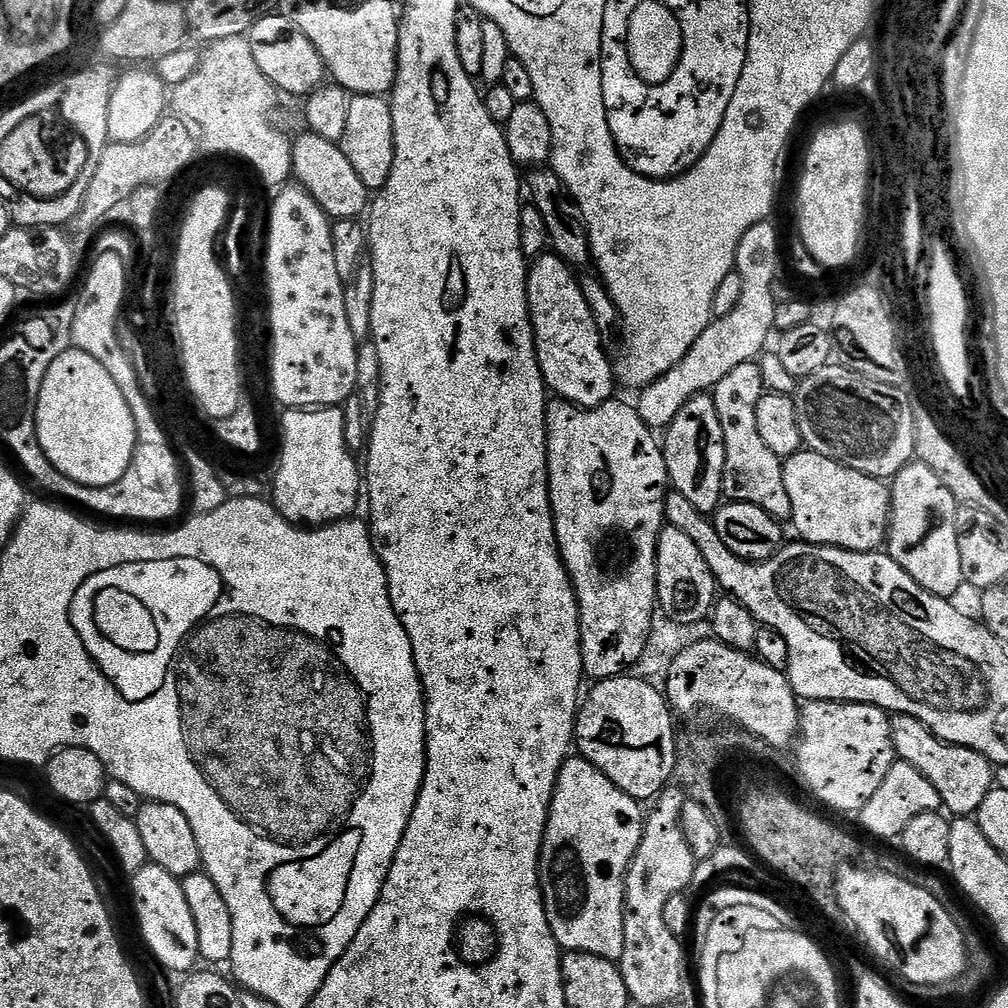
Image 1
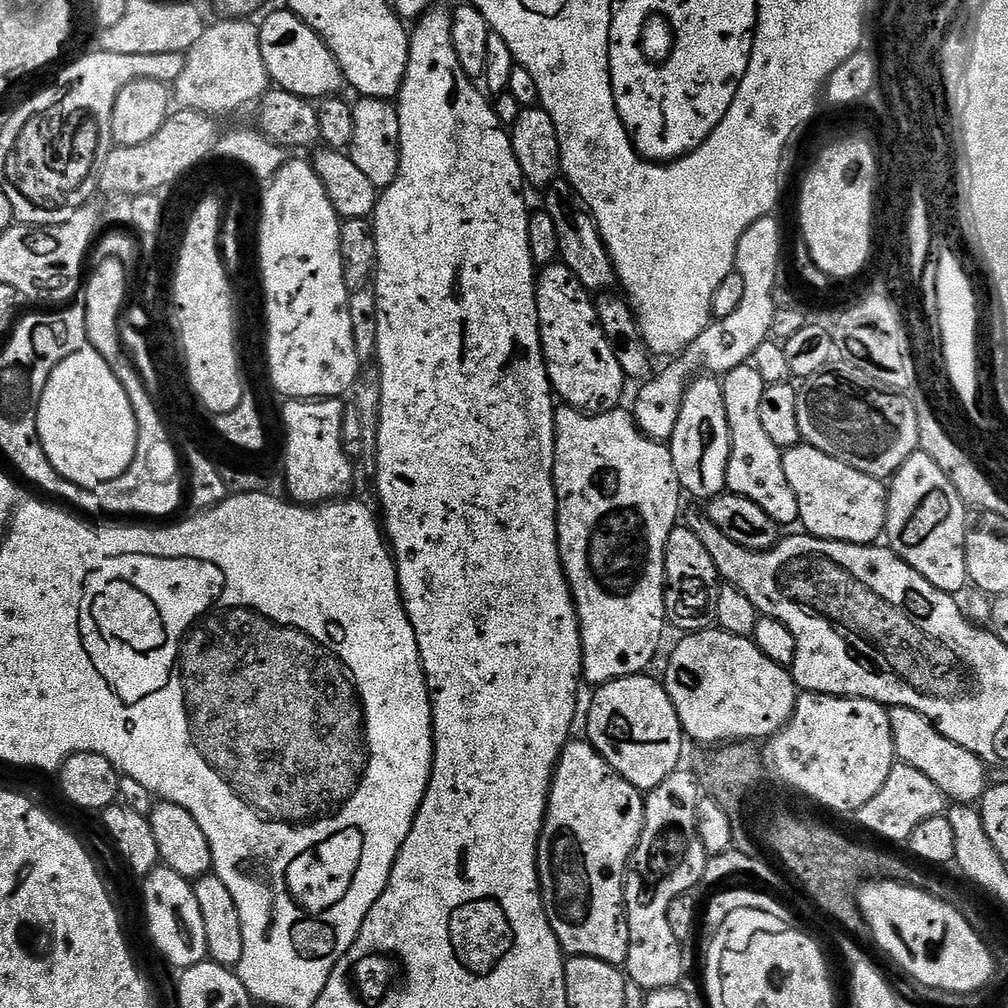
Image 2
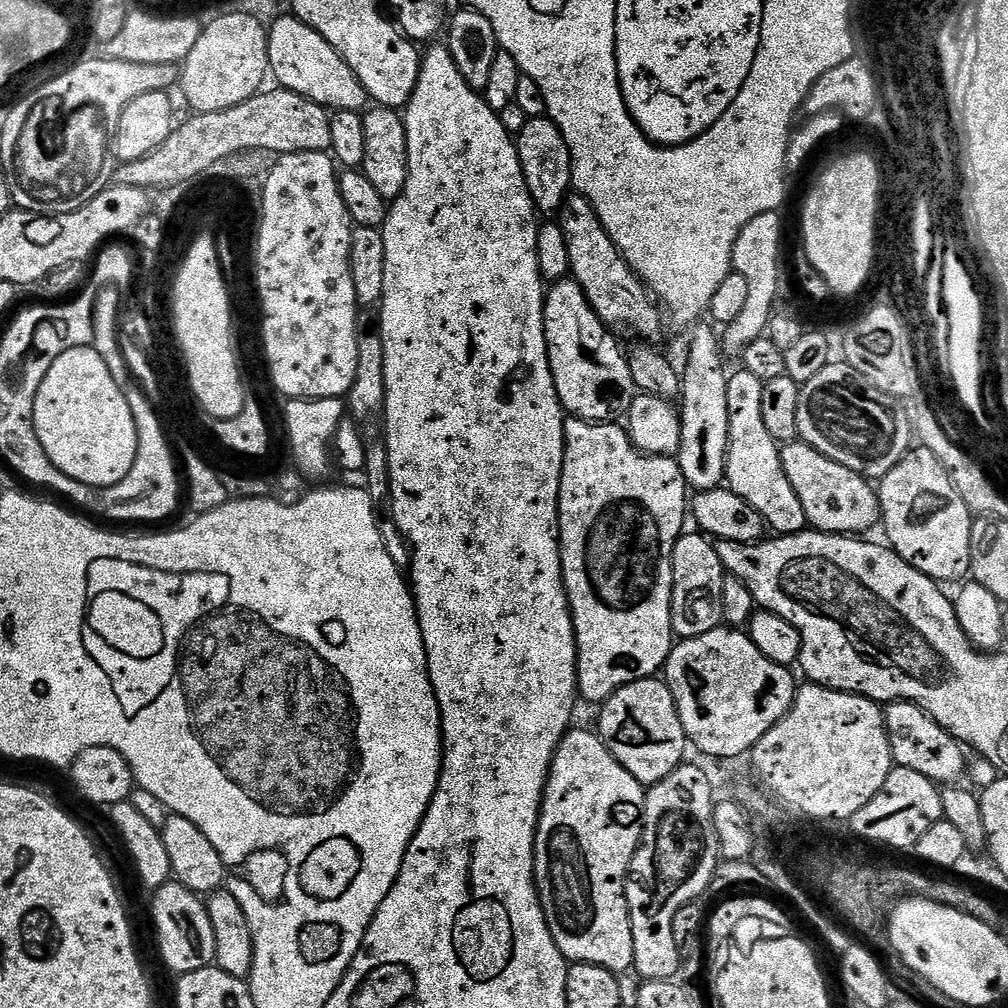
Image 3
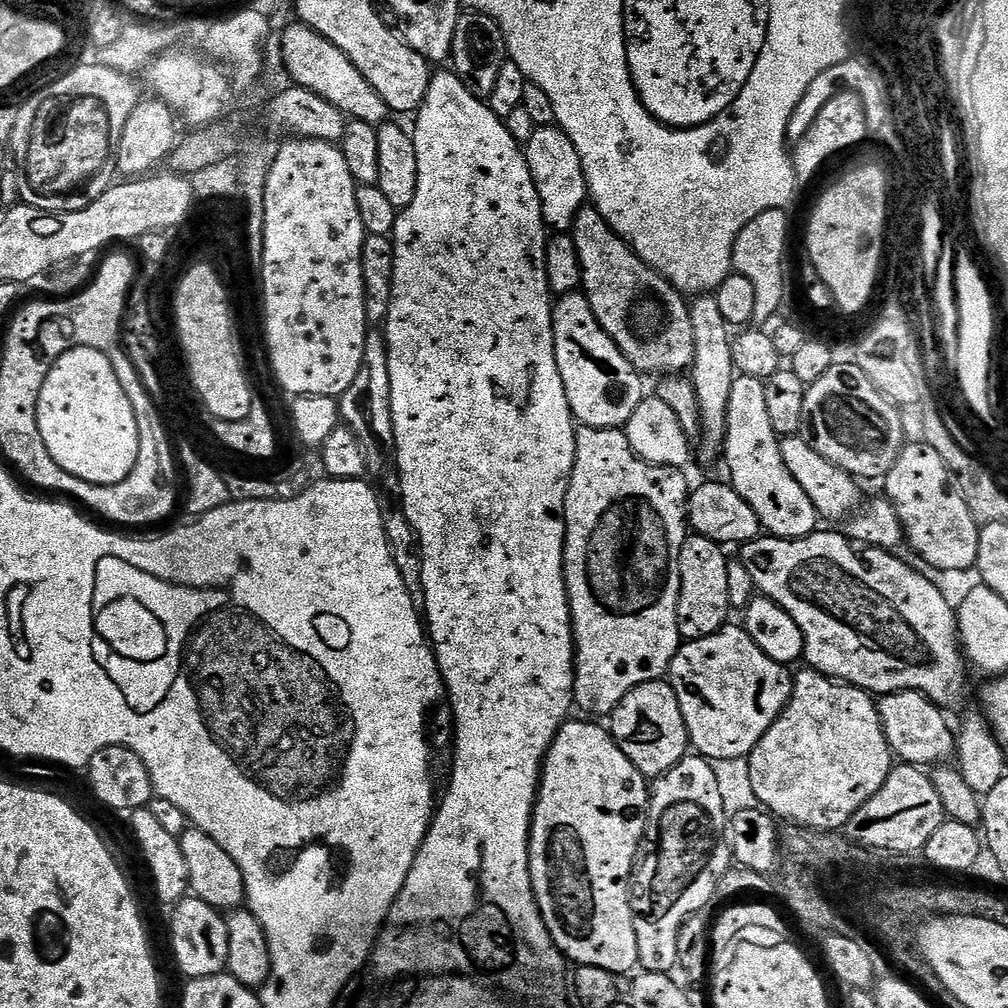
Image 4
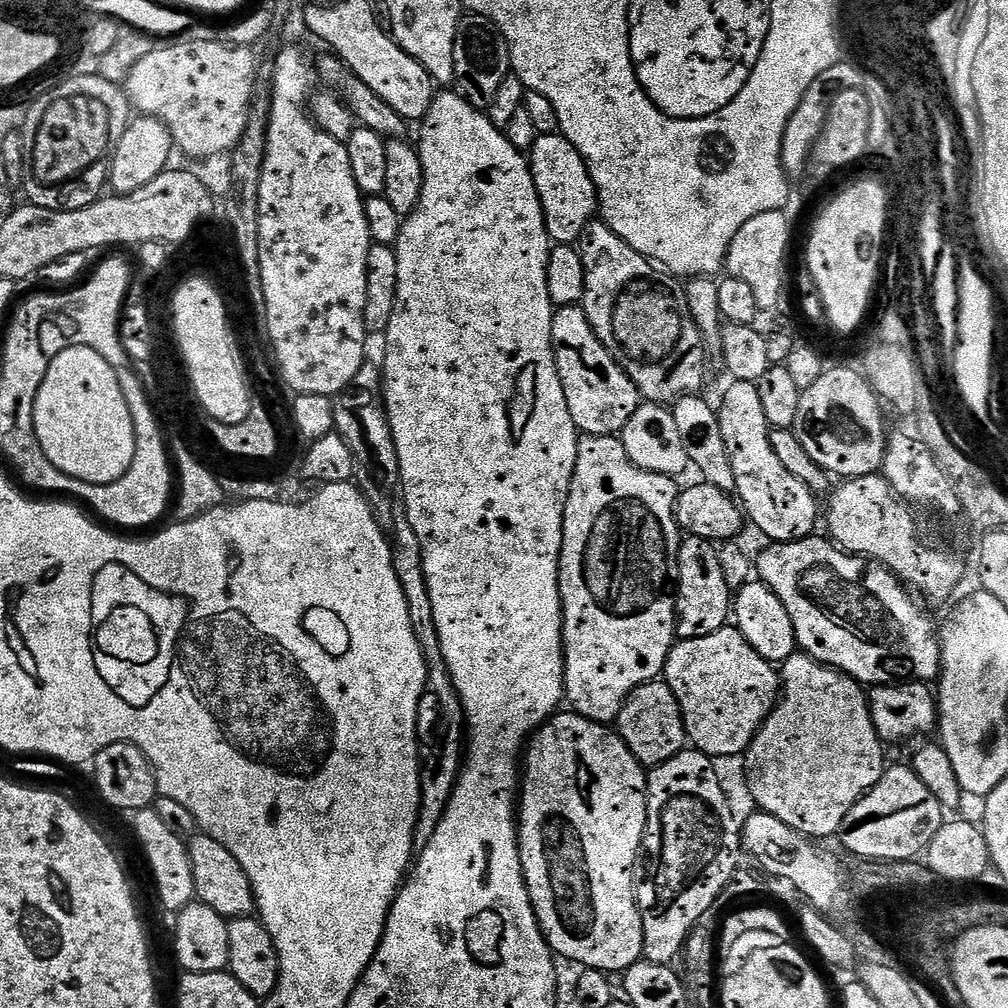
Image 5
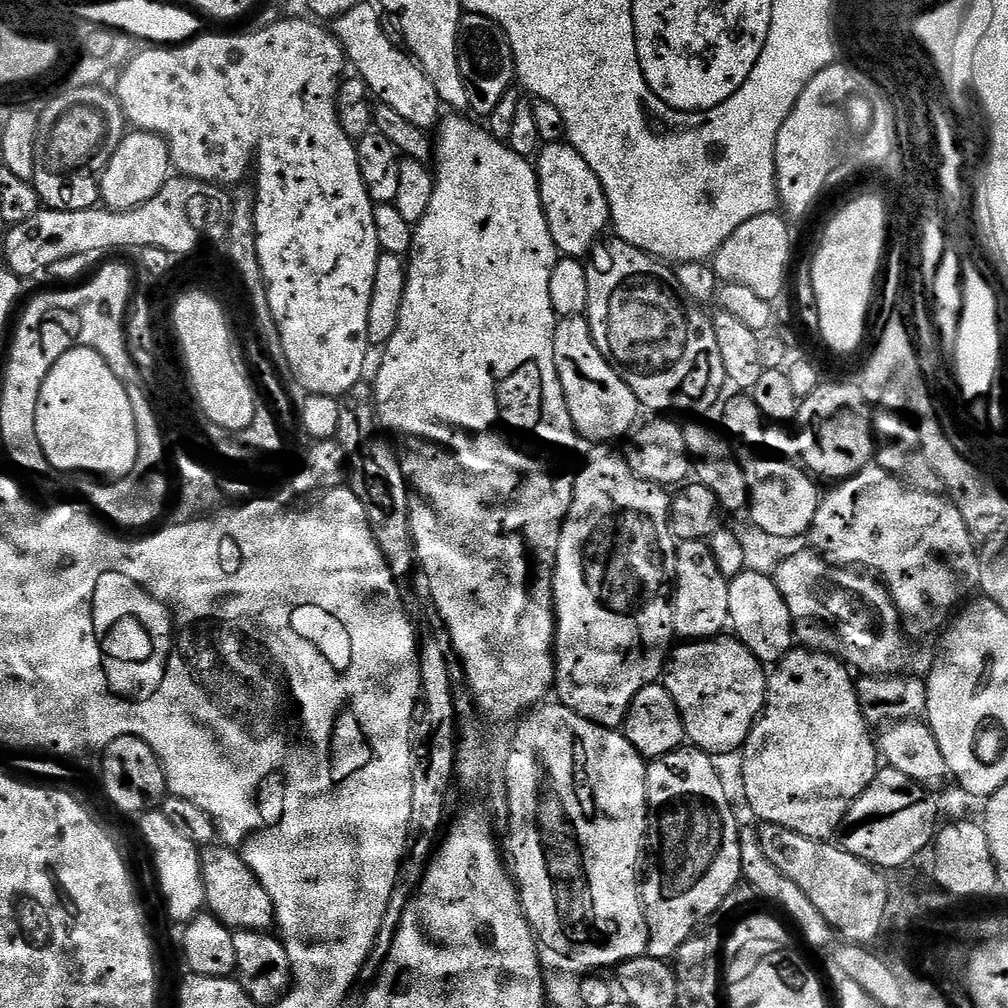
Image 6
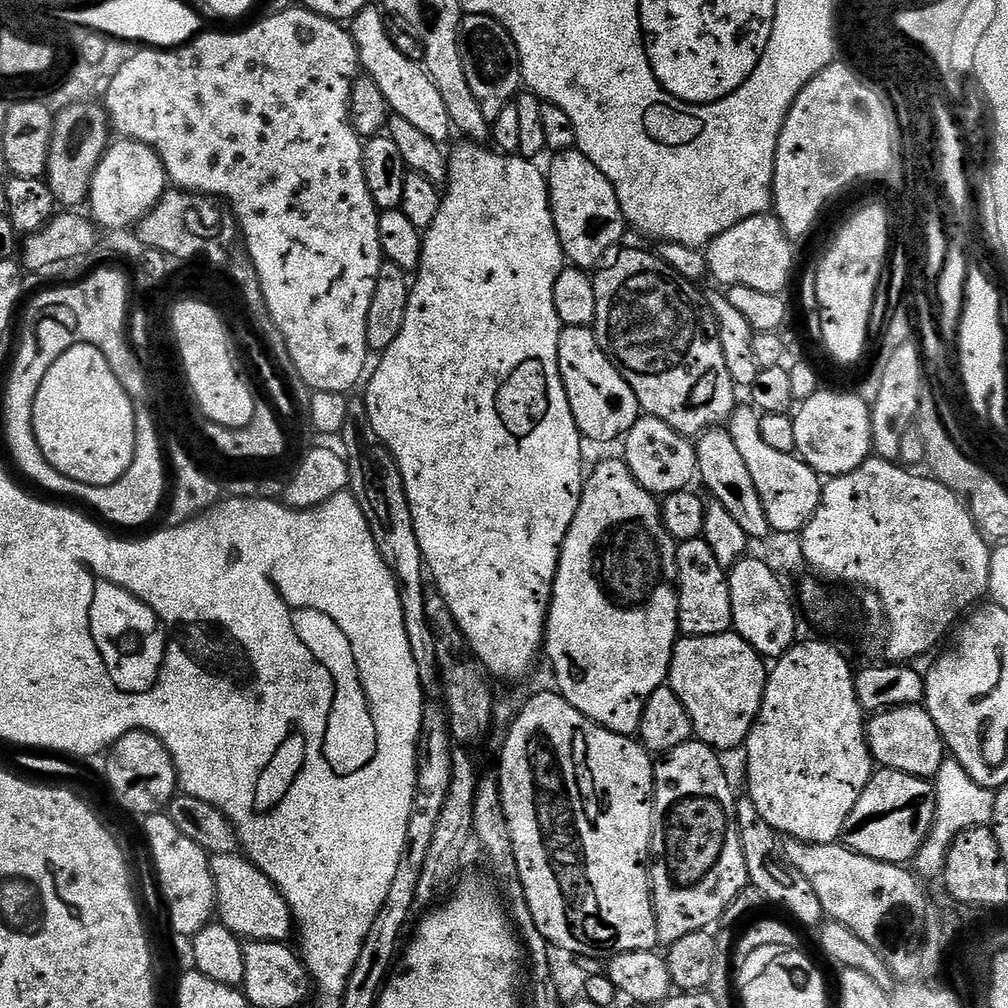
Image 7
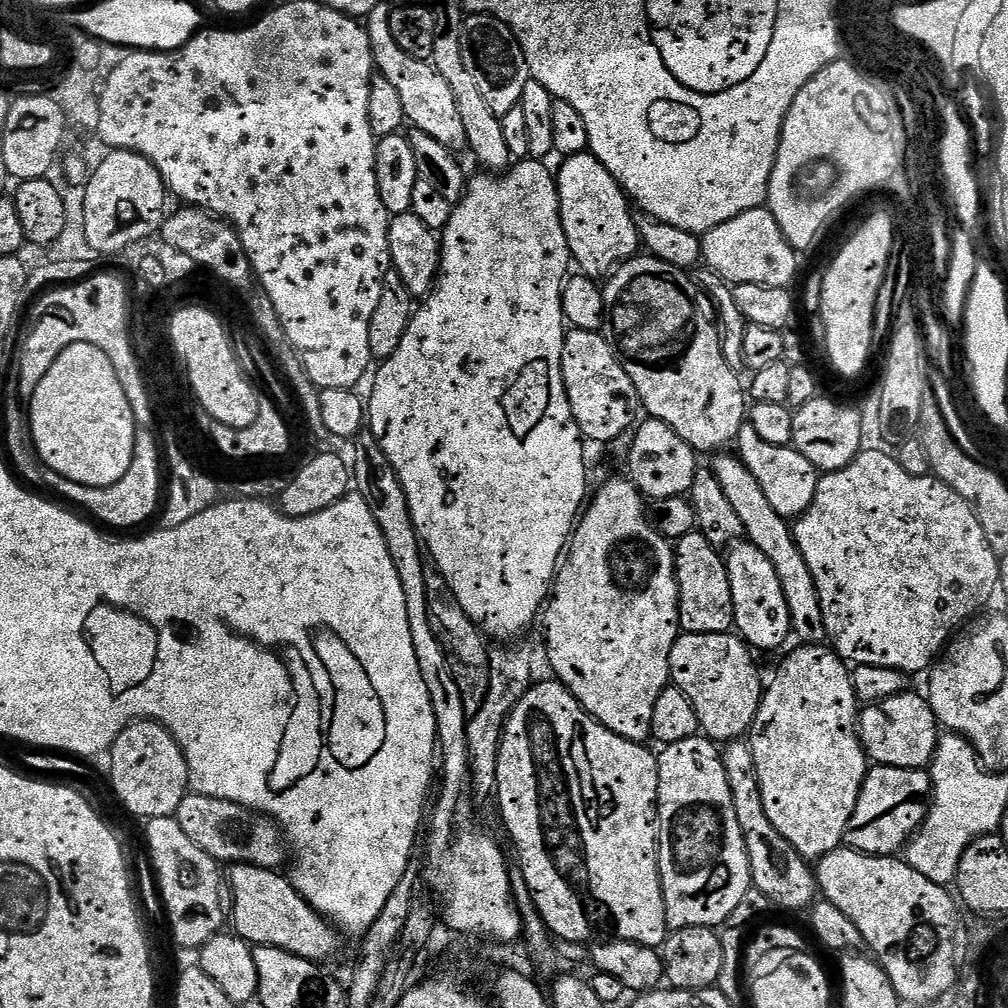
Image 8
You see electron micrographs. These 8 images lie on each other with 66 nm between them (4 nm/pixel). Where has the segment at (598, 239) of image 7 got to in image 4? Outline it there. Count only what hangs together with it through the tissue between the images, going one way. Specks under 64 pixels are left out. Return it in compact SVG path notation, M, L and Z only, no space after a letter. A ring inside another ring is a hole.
M540 126L537 127L536 131L532 133L532 137L523 145L522 151L526 166L530 170L530 178L536 187L536 194L540 199L540 209L544 215L545 225L553 233L567 233L576 221L577 213L580 212L581 208L585 207L586 197L588 196L588 187L584 185L580 159L570 142L570 138L558 126Z

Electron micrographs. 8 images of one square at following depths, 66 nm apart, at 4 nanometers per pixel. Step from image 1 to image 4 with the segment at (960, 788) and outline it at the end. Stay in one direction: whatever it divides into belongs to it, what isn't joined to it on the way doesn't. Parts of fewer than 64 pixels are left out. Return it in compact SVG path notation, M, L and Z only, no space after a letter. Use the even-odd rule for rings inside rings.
M892 692L879 697L876 709L886 742L892 747L892 755L897 761L917 766L940 766L953 759L957 733L940 713L943 712L941 707L920 692Z

